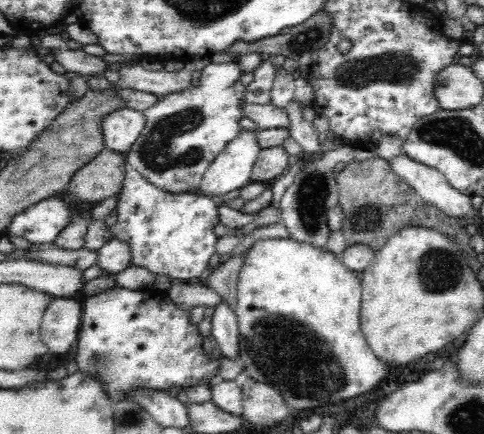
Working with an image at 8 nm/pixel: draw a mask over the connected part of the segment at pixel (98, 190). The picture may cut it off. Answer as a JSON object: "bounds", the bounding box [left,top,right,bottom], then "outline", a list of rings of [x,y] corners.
{"bounds":[67,149,126,203],"outline":[[[103,149],[73,175],[67,191],[82,201],[98,203],[121,190],[126,173],[125,155]]]}

